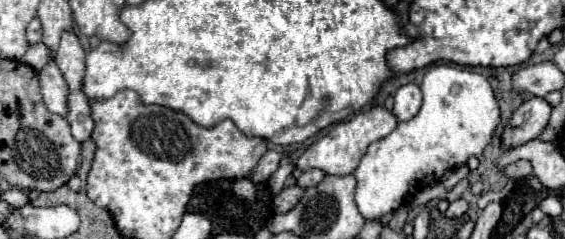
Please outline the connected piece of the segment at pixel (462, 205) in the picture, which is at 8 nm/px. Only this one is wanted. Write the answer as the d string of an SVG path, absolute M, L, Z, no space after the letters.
M457 199L457 201L453 201L453 203L449 205L449 209L445 211L445 217L449 217L449 219L459 219L459 217L465 215L467 207L469 207L469 203L467 203L465 199Z

